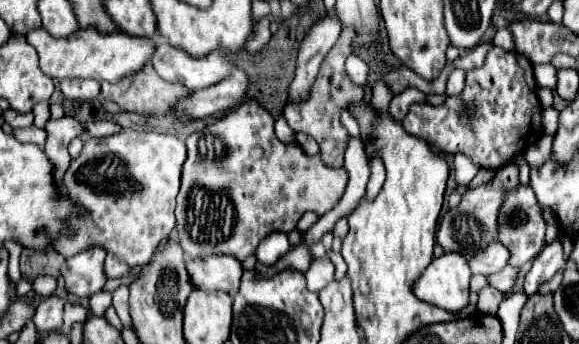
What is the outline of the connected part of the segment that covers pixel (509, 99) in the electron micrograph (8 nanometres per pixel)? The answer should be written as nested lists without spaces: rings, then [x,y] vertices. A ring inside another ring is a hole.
[[[493,47],[483,67],[467,71],[465,89],[459,95],[447,97],[437,107],[413,103],[403,119],[403,127],[443,155],[463,153],[483,169],[501,169],[541,137],[541,111],[531,61],[519,53]]]

